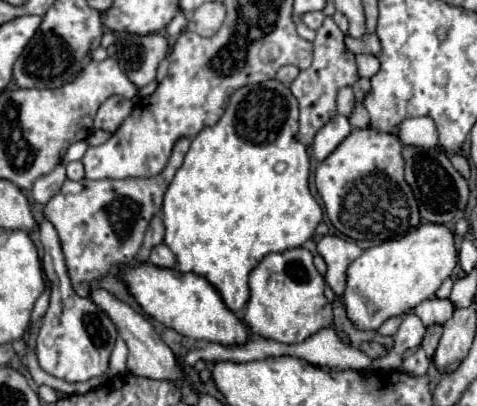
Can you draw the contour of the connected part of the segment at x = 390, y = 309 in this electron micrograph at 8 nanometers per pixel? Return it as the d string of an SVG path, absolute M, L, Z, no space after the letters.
M420 224L398 240L388 240L364 250L348 268L344 304L348 318L364 330L376 330L390 318L432 298L444 278L452 276L458 264L454 234L444 224Z

